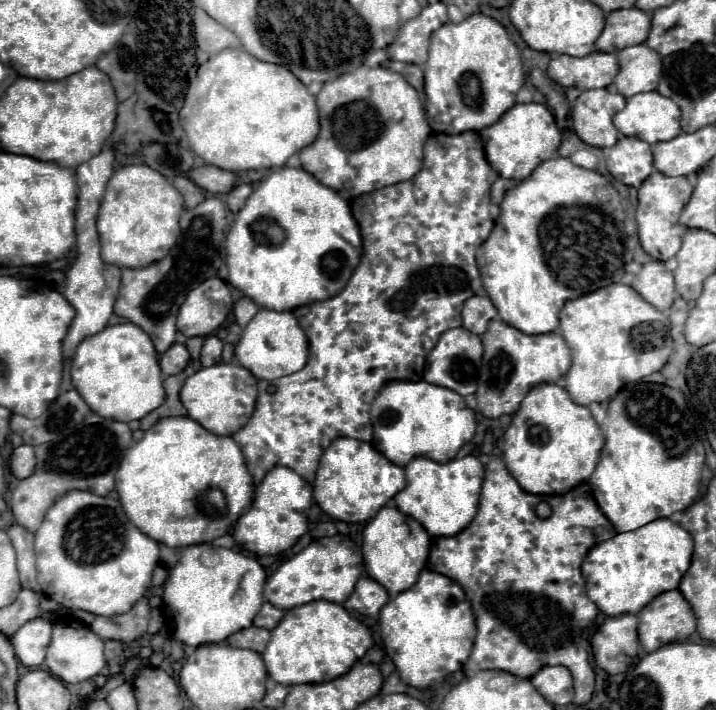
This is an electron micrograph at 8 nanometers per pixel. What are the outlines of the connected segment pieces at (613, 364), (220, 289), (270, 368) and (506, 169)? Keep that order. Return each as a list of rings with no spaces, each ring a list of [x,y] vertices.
[[[610,284],[568,300],[560,310],[560,332],[570,352],[566,390],[580,406],[612,400],[624,384],[660,370],[672,354],[668,314],[644,302],[628,284]]]
[[[208,278],[188,292],[178,314],[178,330],[186,336],[210,336],[226,320],[232,308],[232,294],[224,280]]]
[[[262,308],[244,328],[236,344],[236,358],[256,378],[276,380],[304,368],[308,358],[308,338],[292,312],[274,312]]]
[[[530,102],[530,104],[512,106],[512,110],[504,112],[496,124],[480,130],[480,138],[490,166],[500,176],[512,178],[512,180],[524,180],[532,174],[532,170],[540,162],[556,156],[562,136],[554,122],[552,112],[544,104]]]

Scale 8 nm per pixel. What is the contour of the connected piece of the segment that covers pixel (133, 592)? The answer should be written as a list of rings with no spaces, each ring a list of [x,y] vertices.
[[[72,490],[56,500],[36,532],[36,568],[38,584],[46,596],[64,608],[86,610],[98,616],[116,616],[128,612],[150,588],[152,572],[160,560],[158,542],[140,532],[124,514],[116,498],[98,498],[92,492]]]

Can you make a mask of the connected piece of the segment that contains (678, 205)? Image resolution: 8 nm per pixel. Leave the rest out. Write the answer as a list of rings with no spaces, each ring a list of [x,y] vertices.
[[[652,172],[642,186],[638,188],[638,208],[636,208],[636,224],[638,224],[638,236],[644,252],[648,252],[652,258],[666,262],[680,250],[682,236],[686,232],[686,226],[680,226],[678,216],[688,202],[692,194],[692,184],[686,176],[664,176],[660,172]]]

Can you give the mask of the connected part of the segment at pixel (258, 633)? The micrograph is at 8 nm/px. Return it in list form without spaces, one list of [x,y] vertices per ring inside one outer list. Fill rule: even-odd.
[[[250,626],[246,630],[240,630],[236,634],[232,634],[226,642],[234,648],[250,648],[254,652],[264,652],[266,644],[270,640],[270,632],[264,630],[264,628],[256,628],[256,626]]]

